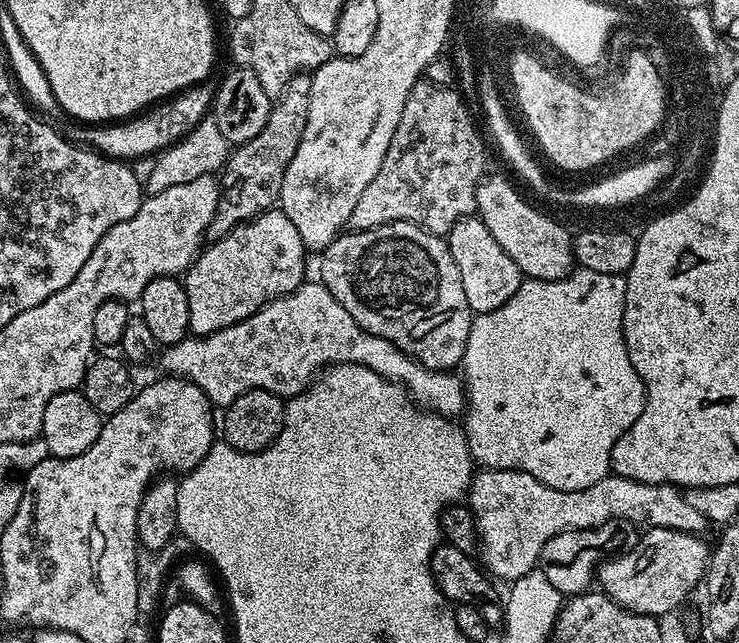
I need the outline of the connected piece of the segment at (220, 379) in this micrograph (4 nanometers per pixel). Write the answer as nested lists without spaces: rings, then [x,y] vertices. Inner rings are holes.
[[[322,282],[315,283],[299,284],[289,296],[271,300],[265,308],[250,314],[250,318],[234,322],[234,326],[165,347],[158,356],[163,371],[194,382],[212,405],[227,406],[242,394],[259,388],[281,398],[298,396],[325,366],[364,364],[379,376],[403,386],[413,401],[427,411],[449,418],[459,417],[465,411],[466,384],[455,371],[435,372],[405,356],[404,351],[386,342],[386,338],[362,330],[346,314],[342,302]]]

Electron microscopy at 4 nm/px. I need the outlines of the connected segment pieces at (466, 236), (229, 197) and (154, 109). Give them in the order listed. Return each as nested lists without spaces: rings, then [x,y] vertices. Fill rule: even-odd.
[[[479,216],[462,217],[448,231],[446,243],[454,258],[454,266],[458,266],[458,274],[462,274],[462,290],[473,314],[498,310],[498,306],[510,302],[522,279],[520,267],[514,258],[510,258],[510,254],[506,254],[506,250],[502,250],[502,246],[498,246],[494,234],[486,230]]]
[[[311,75],[295,76],[284,95],[273,103],[266,126],[262,126],[260,133],[250,138],[250,142],[239,145],[229,155],[222,169],[223,199],[206,233],[209,241],[220,240],[240,224],[246,224],[255,216],[277,207],[282,178],[286,178],[286,166],[290,166],[290,158],[294,158],[294,150],[298,150],[298,142],[302,142],[302,130],[306,130],[308,91],[311,85]]]
[[[212,82],[192,84],[189,88],[183,88],[176,95],[145,108],[143,112],[131,118],[119,122],[104,122],[99,126],[76,126],[80,128],[74,129],[70,136],[73,141],[89,149],[125,162],[133,162],[132,160],[138,159],[139,156],[148,156],[151,152],[160,154],[179,143],[211,113],[216,90],[217,85]]]

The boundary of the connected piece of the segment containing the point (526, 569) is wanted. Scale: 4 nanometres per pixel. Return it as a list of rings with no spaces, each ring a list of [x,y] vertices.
[[[486,468],[473,475],[472,485],[468,488],[466,504],[471,509],[472,517],[475,520],[476,534],[480,543],[478,556],[480,554],[481,557],[479,556],[479,559],[489,577],[495,578],[497,581],[499,581],[498,579],[505,580],[505,582],[517,580],[533,572],[542,554],[542,546],[546,546],[546,542],[550,542],[550,538],[563,532],[583,532],[602,528],[612,520],[627,520],[629,524],[637,526],[669,528],[679,532],[697,534],[704,534],[704,531],[710,528],[710,521],[707,517],[698,514],[698,510],[694,510],[694,506],[690,506],[690,502],[686,502],[684,496],[678,491],[677,485],[667,482],[644,484],[641,480],[631,480],[615,474],[609,474],[606,478],[594,482],[594,486],[590,486],[586,490],[567,492],[566,490],[554,490],[554,486],[546,486],[542,482],[538,482],[538,478],[525,472]]]

